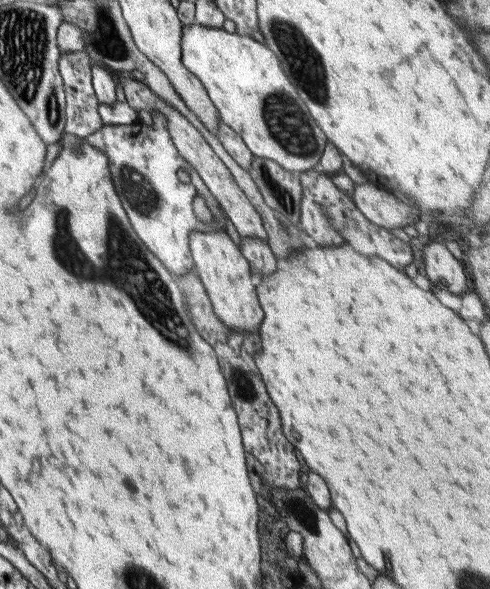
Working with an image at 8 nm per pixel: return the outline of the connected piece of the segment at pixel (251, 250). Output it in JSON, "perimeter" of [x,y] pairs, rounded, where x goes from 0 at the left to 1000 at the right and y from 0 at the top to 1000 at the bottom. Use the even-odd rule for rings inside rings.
{"perimeter":[[[520,401],[492,402],[490,428],[506,441],[516,469],[527,474],[555,465],[565,457],[565,436],[553,428],[547,411]]]}

